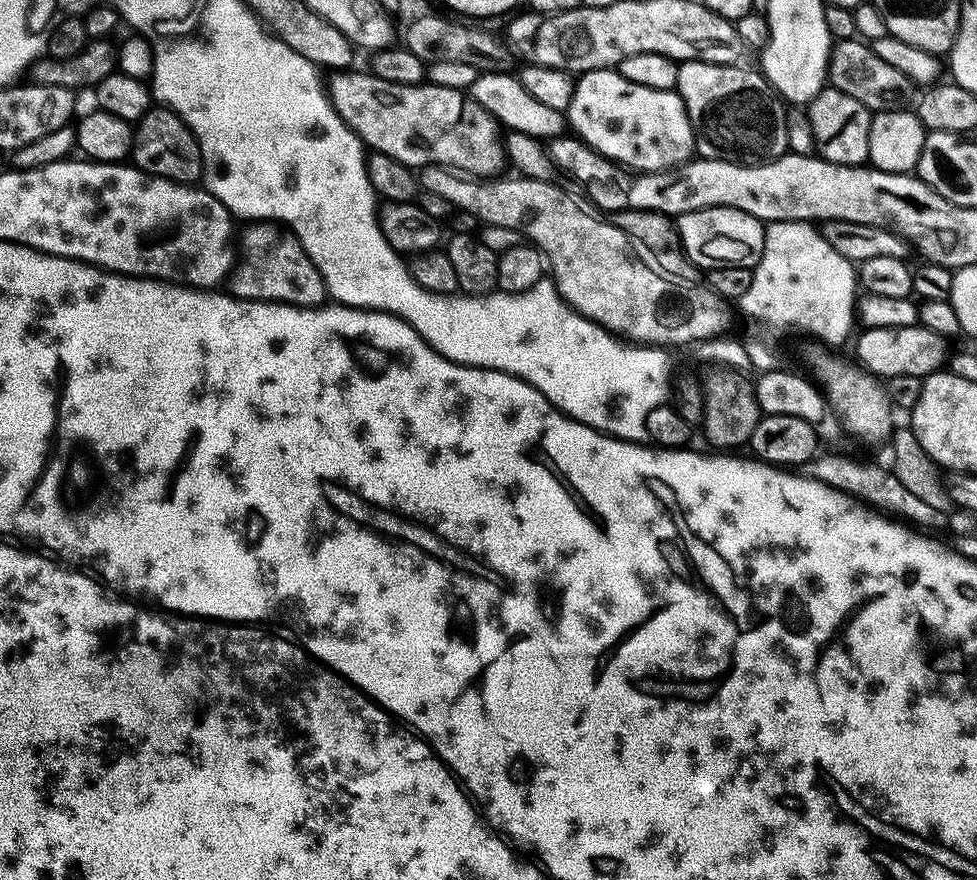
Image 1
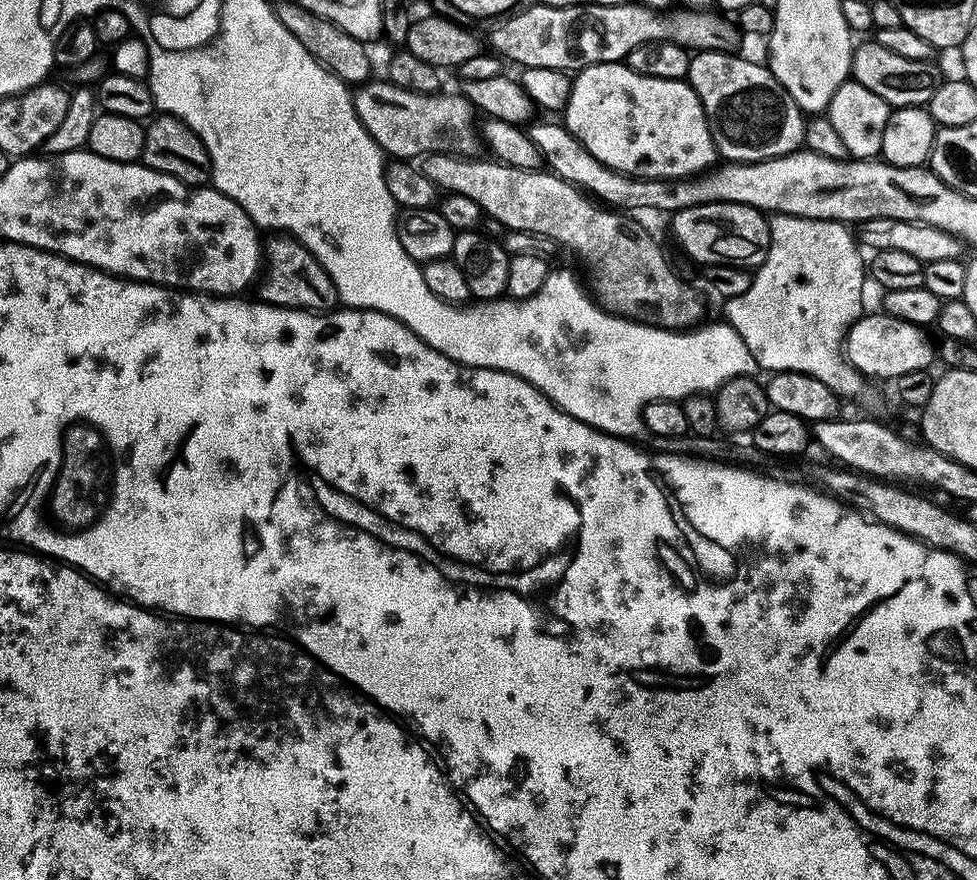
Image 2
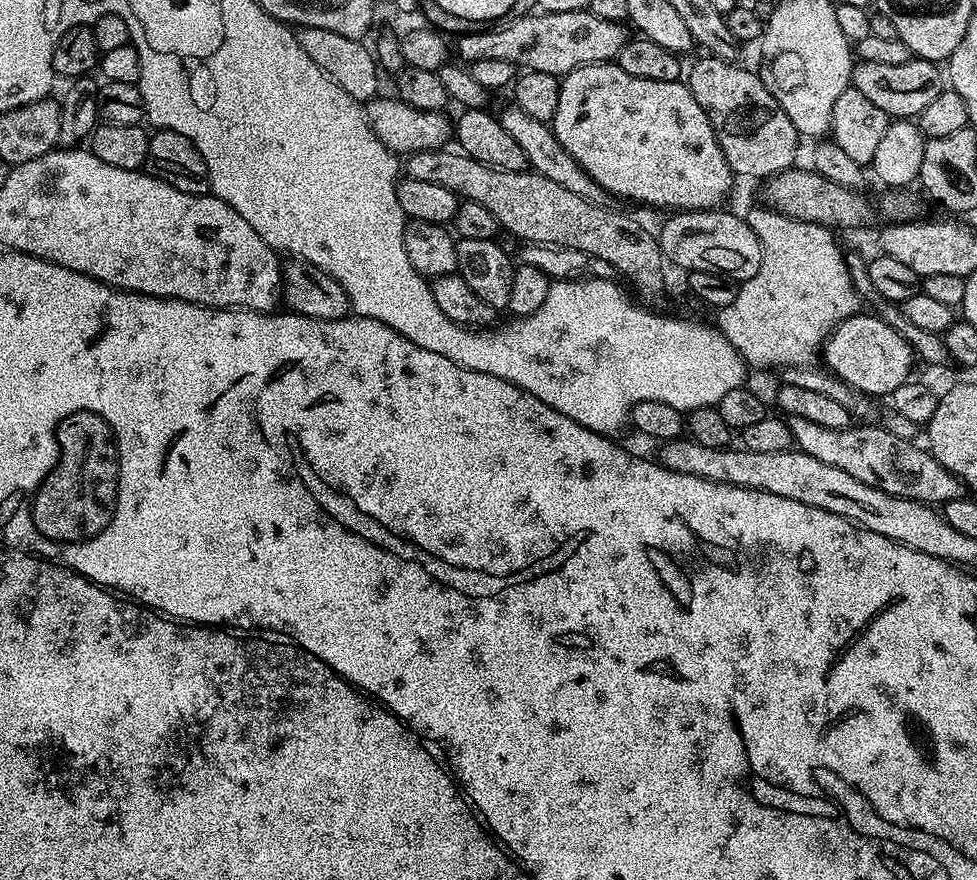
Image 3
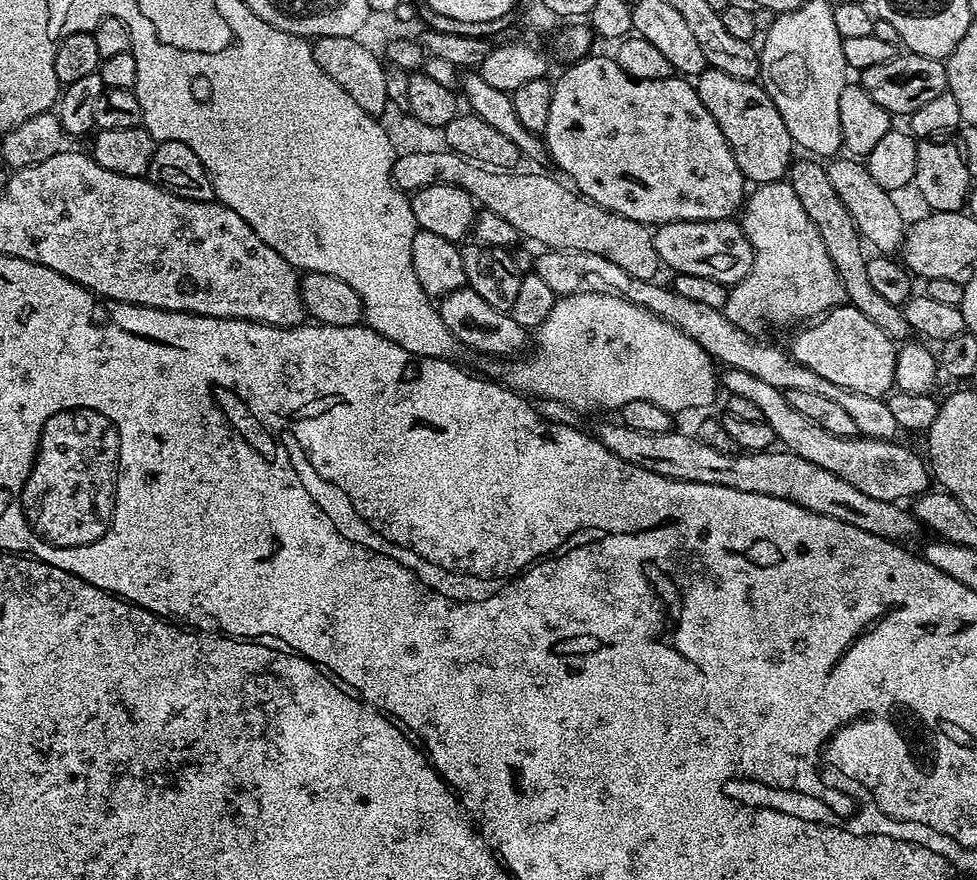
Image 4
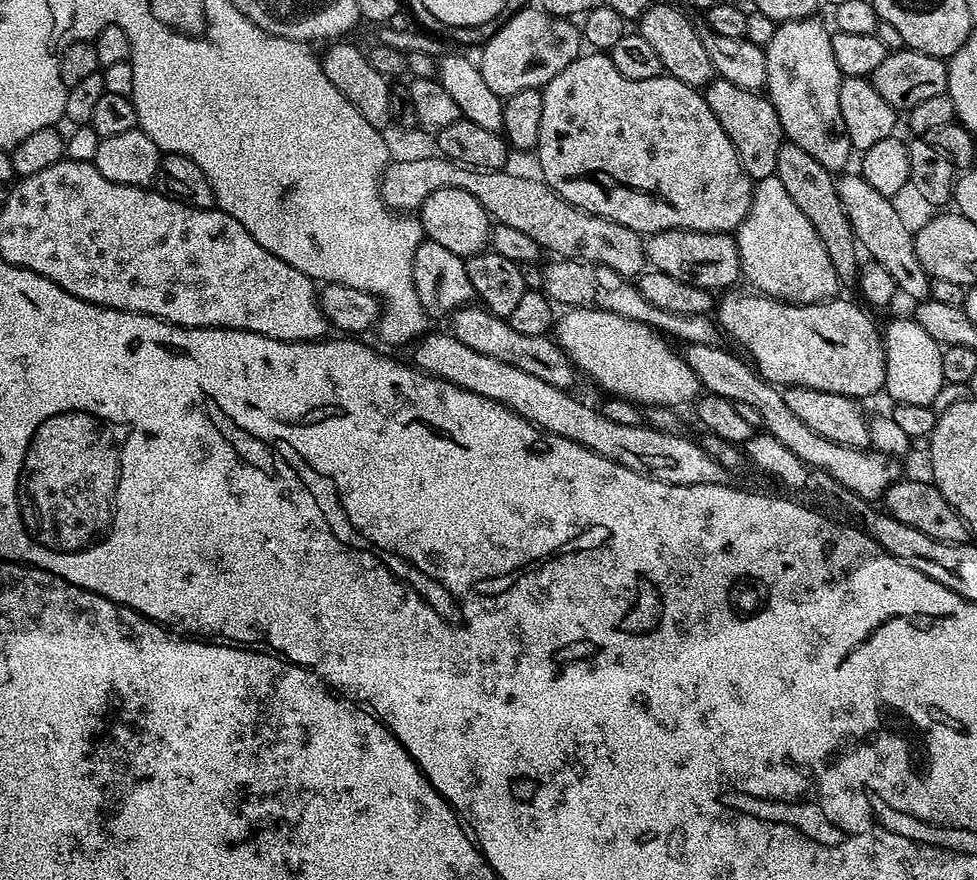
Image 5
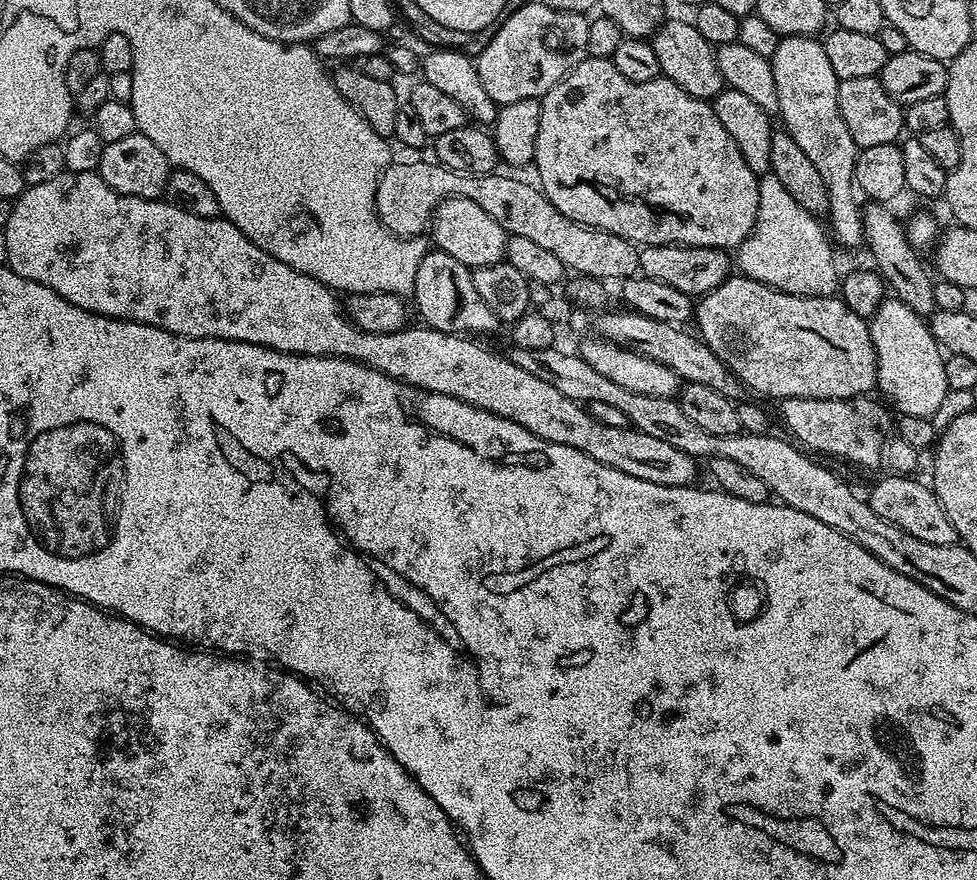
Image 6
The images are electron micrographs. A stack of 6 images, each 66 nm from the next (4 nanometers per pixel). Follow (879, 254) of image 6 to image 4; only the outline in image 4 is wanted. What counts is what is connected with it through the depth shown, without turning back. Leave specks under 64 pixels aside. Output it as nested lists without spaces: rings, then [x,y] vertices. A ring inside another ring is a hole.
[[[852,158],[833,159],[828,165],[828,177],[834,186],[842,204],[849,211],[850,217],[856,224],[860,235],[869,245],[873,244],[875,251],[880,254],[896,254],[901,251],[905,241],[906,223],[900,213],[898,205],[892,201],[892,192],[889,189],[878,186],[878,182],[872,176],[871,171],[861,161]]]

